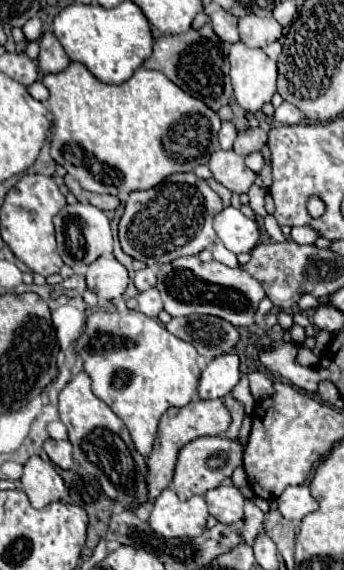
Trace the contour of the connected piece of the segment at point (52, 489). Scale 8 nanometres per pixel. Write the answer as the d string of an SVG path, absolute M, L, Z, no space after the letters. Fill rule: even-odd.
M32 456L24 464L20 484L34 508L44 508L52 502L66 500L66 486L62 476L54 470L54 464L44 462L40 456Z

